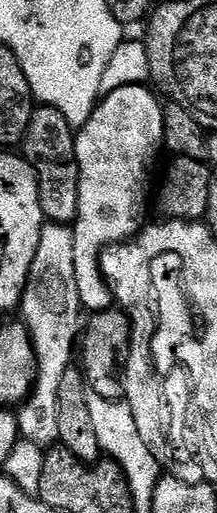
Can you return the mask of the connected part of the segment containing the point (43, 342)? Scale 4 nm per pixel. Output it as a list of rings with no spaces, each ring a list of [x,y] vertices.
[[[45,223],[38,238],[38,254],[34,254],[34,262],[30,266],[28,281],[20,299],[19,315],[28,329],[28,336],[36,351],[36,383],[32,385],[32,393],[16,412],[16,425],[20,431],[19,439],[30,442],[42,450],[47,450],[59,441],[58,434],[58,389],[62,387],[62,377],[66,370],[73,367],[72,355],[78,352],[78,337],[82,332],[82,305],[78,298],[78,278],[74,278],[74,234],[66,224]]]

